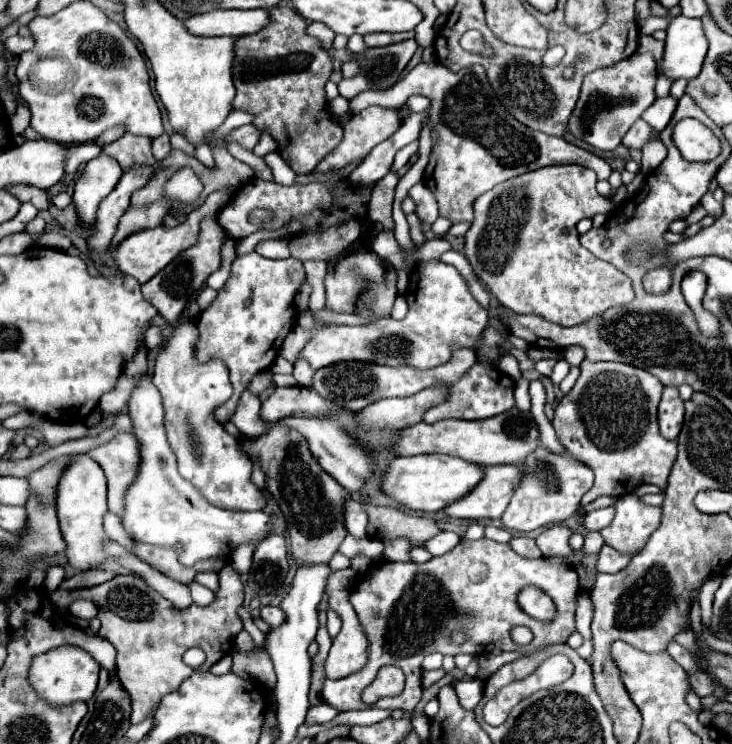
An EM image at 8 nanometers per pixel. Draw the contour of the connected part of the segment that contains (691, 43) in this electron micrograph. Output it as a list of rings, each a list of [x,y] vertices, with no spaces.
[[[684,15],[668,17],[664,55],[658,63],[658,73],[670,81],[692,79],[700,73],[702,61],[706,57],[706,37],[700,19],[688,19]]]

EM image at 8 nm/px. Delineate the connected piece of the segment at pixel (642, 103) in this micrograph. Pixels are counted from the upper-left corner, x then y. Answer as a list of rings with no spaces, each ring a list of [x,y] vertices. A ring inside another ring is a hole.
[[[634,53],[622,59],[618,65],[596,69],[584,77],[580,99],[568,119],[568,131],[596,145],[602,151],[612,151],[620,145],[632,123],[654,103],[654,83],[656,83],[656,61],[650,53]]]

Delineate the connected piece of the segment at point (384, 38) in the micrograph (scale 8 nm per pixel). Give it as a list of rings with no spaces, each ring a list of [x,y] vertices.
[[[408,31],[408,33],[368,33],[368,35],[364,35],[364,43],[368,47],[384,47],[384,45],[398,43],[398,41],[404,41],[410,37],[414,37],[414,31]]]

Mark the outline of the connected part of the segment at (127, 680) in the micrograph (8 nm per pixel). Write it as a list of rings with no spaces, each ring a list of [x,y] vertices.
[[[226,565],[218,573],[220,587],[210,605],[190,605],[188,609],[178,611],[170,601],[160,597],[154,589],[150,589],[138,575],[116,575],[114,579],[76,591],[54,591],[50,593],[50,601],[56,609],[66,609],[72,601],[86,599],[98,607],[98,619],[102,623],[100,637],[108,639],[116,649],[116,675],[122,687],[128,691],[132,699],[132,723],[144,721],[160,703],[166,693],[178,689],[184,679],[194,671],[182,661],[182,655],[190,647],[200,647],[206,653],[204,665],[198,671],[208,671],[216,661],[220,661],[234,645],[236,633],[244,629],[238,609],[244,601],[244,585],[240,581],[238,571]]]

